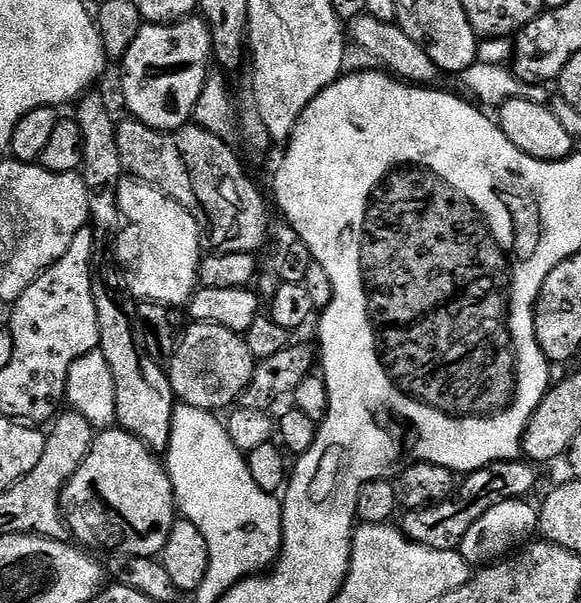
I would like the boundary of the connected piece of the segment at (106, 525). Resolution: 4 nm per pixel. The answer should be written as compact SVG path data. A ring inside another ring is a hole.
M113 428L97 433L86 460L60 497L64 521L81 547L117 550L117 555L130 558L163 555L170 530L178 521L178 507L165 463L156 458L152 449L130 432Z

